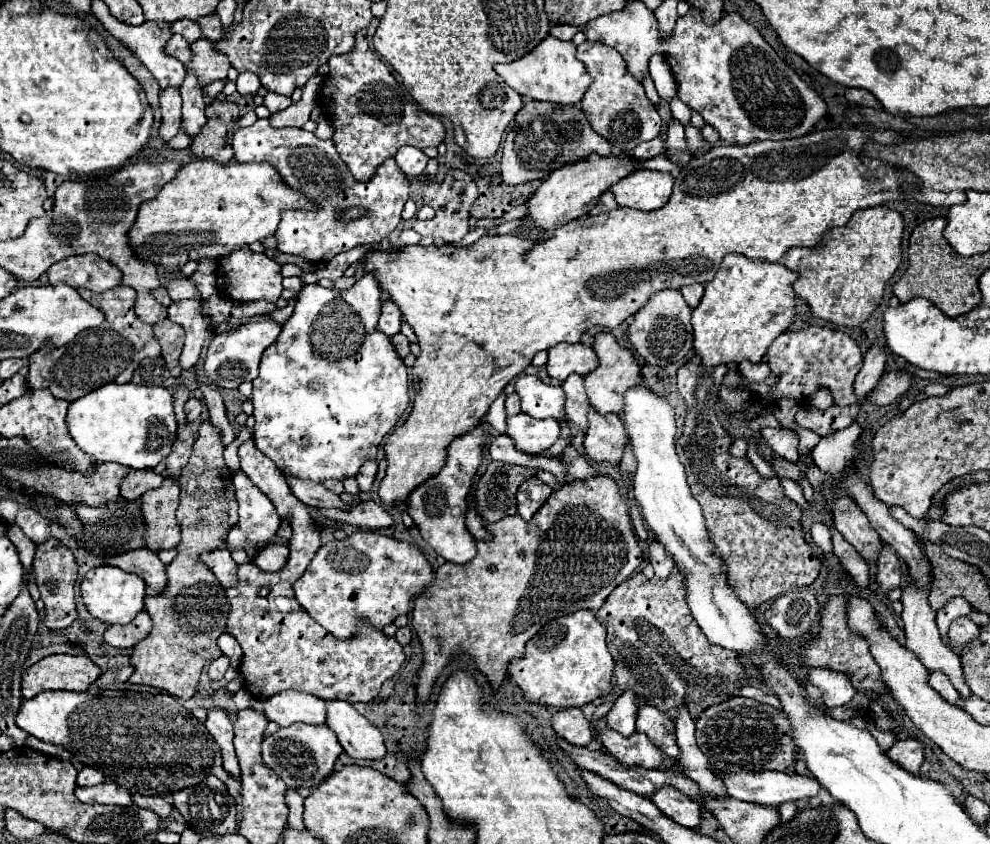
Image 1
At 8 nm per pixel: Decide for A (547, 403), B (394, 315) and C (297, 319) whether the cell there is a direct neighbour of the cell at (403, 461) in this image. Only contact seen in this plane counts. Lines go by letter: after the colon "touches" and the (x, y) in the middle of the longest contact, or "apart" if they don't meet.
A: touches (519, 375)
B: touches (396, 304)
C: touches (379, 281)

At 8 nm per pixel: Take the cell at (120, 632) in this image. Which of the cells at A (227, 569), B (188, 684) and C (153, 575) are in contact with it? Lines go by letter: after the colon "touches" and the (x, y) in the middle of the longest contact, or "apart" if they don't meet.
A: apart
B: touches (150, 629)
C: apart

